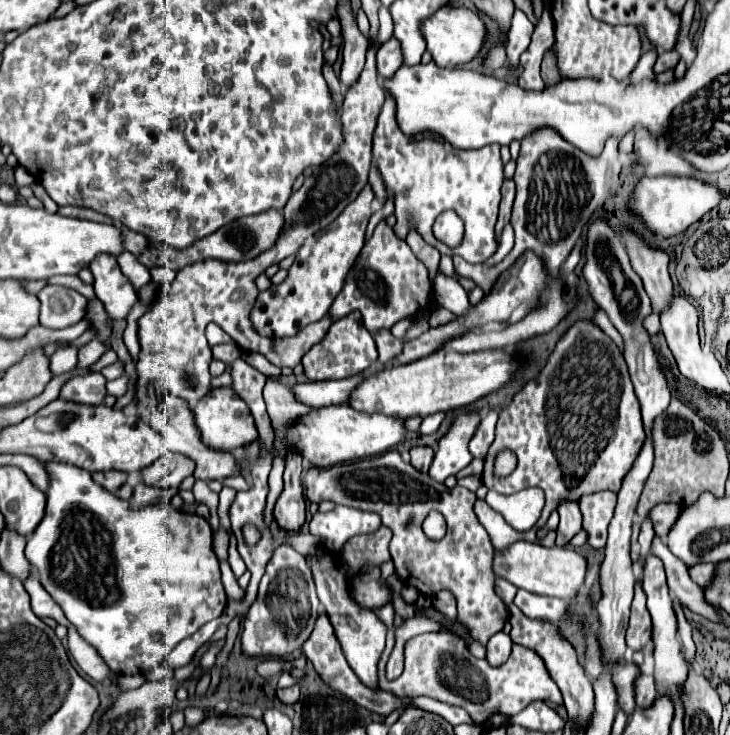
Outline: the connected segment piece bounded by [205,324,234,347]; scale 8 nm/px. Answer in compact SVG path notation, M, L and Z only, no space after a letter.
M210 324L210 326L205 329L205 334L211 347L221 343L234 342L234 340L232 340L222 328L218 328L216 324Z

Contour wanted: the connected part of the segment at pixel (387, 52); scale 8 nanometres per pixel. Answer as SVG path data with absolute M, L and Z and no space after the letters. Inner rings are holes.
M390 38L376 50L376 70L380 78L390 78L402 66L402 52L398 42Z

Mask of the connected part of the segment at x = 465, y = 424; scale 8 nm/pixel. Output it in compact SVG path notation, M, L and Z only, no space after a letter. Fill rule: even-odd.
M480 410L460 412L454 418L452 426L438 442L438 450L434 454L434 462L428 472L436 482L444 482L448 476L460 472L464 466L472 462L468 442L474 436L478 424L480 424Z

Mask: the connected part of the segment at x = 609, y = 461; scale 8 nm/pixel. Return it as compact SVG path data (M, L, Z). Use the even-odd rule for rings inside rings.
M592 320L574 322L562 338L556 342L540 374L530 380L500 412L496 426L496 440L492 442L484 460L484 486L498 494L510 496L528 486L540 486L546 494L546 506L534 528L516 532L504 520L498 520L496 512L486 502L476 502L474 512L480 524L490 534L490 542L496 550L510 546L510 542L526 540L540 546L554 546L556 532L550 530L544 538L538 538L538 530L546 526L552 510L564 500L578 502L584 494L612 490L618 492L624 476L630 472L638 458L646 432L640 416L640 402L634 394L634 386L628 374L628 366L620 348L600 330ZM548 426L560 428L560 442L564 442L566 472L550 446ZM500 450L516 454L516 470L510 476L498 478L494 474L494 456Z

